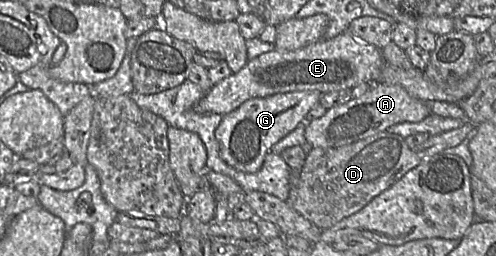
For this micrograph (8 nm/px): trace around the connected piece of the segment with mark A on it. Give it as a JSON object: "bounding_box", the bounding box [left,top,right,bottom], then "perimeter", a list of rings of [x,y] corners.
{"bounding_box":[305,83,431,148],"perimeter":[[[374,83],[371,88],[360,97],[328,109],[322,117],[311,121],[305,128],[305,146],[307,148],[337,148],[349,145],[374,136],[396,124],[419,122],[430,114],[431,112],[428,105],[425,102],[412,97],[402,86],[397,84]]]}

